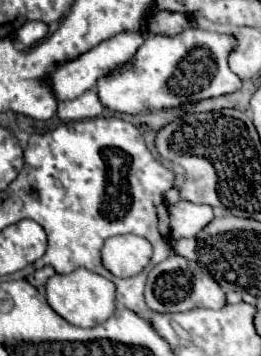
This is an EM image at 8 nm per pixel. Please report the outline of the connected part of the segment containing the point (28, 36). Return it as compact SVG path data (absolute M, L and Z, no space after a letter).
M27 21L19 31L17 31L17 39L19 43L23 43L25 47L31 47L33 43L43 41L47 35L47 25L41 21Z

